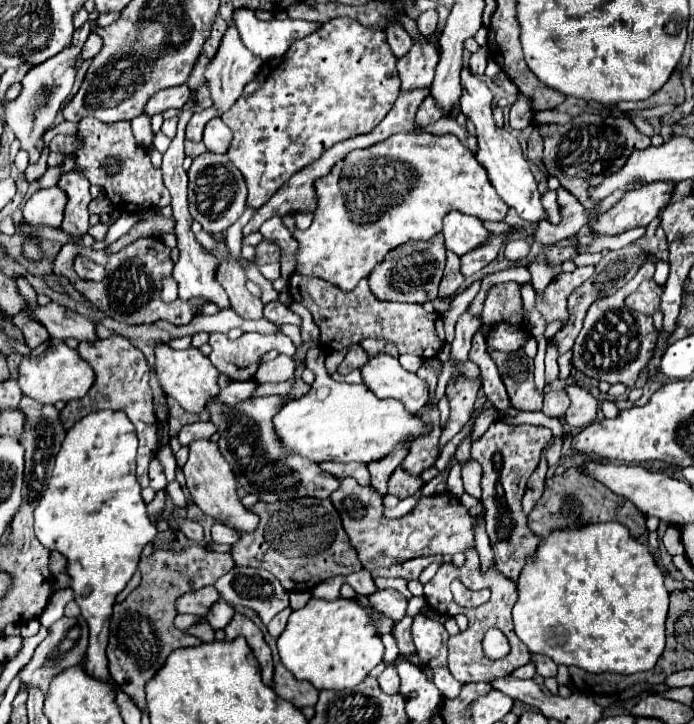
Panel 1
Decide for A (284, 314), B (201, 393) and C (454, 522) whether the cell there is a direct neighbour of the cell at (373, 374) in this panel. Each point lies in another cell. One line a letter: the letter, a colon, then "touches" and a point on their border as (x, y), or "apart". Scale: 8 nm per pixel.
A: apart
B: apart
C: apart

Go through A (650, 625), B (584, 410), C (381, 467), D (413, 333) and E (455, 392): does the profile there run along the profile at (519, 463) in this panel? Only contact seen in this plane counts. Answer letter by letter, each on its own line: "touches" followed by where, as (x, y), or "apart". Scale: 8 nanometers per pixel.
A: touches (525, 560)
B: apart
C: apart
D: apart
E: apart

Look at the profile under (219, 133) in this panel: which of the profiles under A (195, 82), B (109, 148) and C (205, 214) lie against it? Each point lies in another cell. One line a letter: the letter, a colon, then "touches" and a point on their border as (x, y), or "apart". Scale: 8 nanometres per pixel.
A: apart
B: apart
C: touches (215, 152)

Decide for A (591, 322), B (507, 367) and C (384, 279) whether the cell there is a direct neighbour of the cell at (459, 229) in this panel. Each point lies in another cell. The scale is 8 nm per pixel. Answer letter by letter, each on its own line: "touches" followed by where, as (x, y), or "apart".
A: apart
B: apart
C: touches (443, 241)

